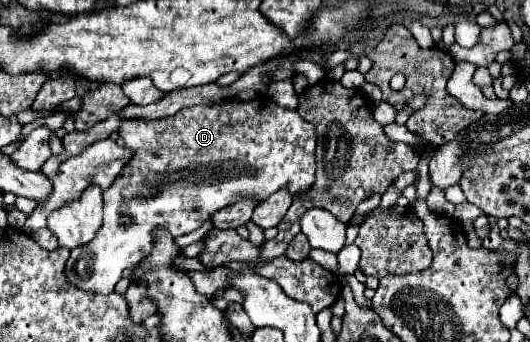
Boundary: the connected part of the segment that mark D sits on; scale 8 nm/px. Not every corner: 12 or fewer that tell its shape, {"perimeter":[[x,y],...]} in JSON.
{"perimeter":[[268,97],[120,119],[132,151],[66,279],[110,295],[152,249],[314,181]]}

